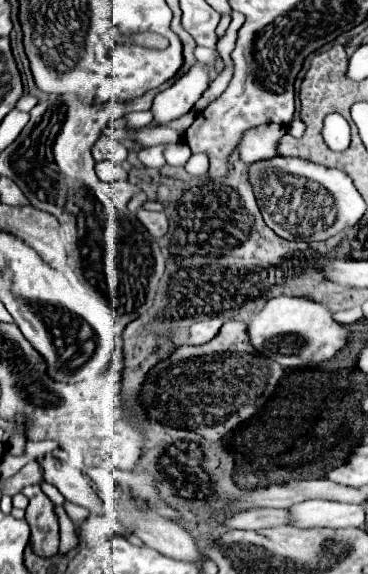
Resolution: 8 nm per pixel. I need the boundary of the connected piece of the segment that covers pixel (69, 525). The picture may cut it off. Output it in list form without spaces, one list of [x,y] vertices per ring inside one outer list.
[[[55,506],[55,512],[59,516],[59,526],[61,526],[61,552],[69,552],[71,548],[75,548],[77,538],[75,538],[75,530],[73,530],[73,522],[71,518],[65,514],[63,506]]]

